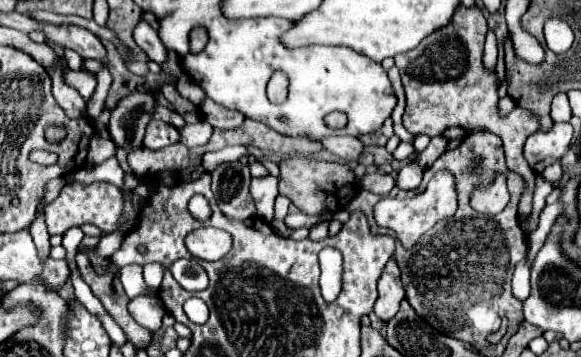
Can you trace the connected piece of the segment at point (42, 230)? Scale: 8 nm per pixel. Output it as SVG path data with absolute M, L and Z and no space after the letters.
M43 214L37 216L37 220L31 224L29 228L33 242L37 246L37 254L41 254L41 258L49 258L49 234L47 234L47 226L43 220Z

